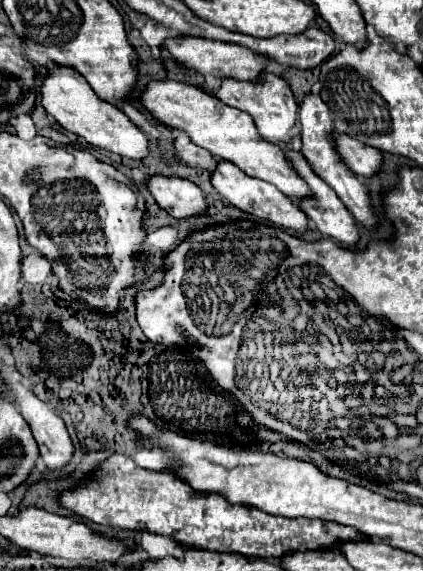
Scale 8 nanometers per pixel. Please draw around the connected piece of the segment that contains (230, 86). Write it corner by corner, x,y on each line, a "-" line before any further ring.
262,72
256,82
240,82
240,80
224,78
220,88
214,90
214,96
220,98
228,106
248,112
252,116
258,132
264,136
264,140
282,142
282,144
290,142
290,138
292,138
290,128
298,120
298,104
294,100
294,94
292,94
288,82
282,80
280,76
270,74
270,72

